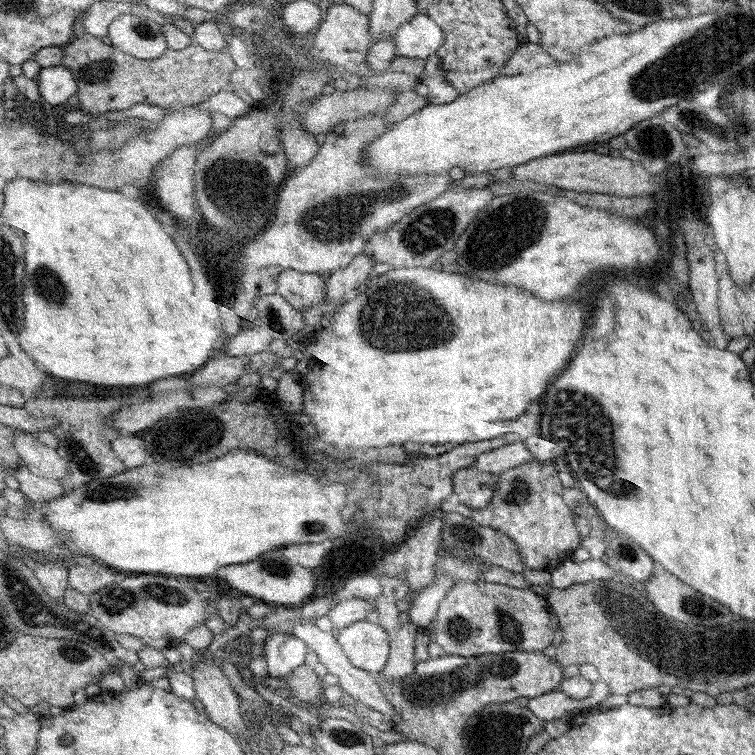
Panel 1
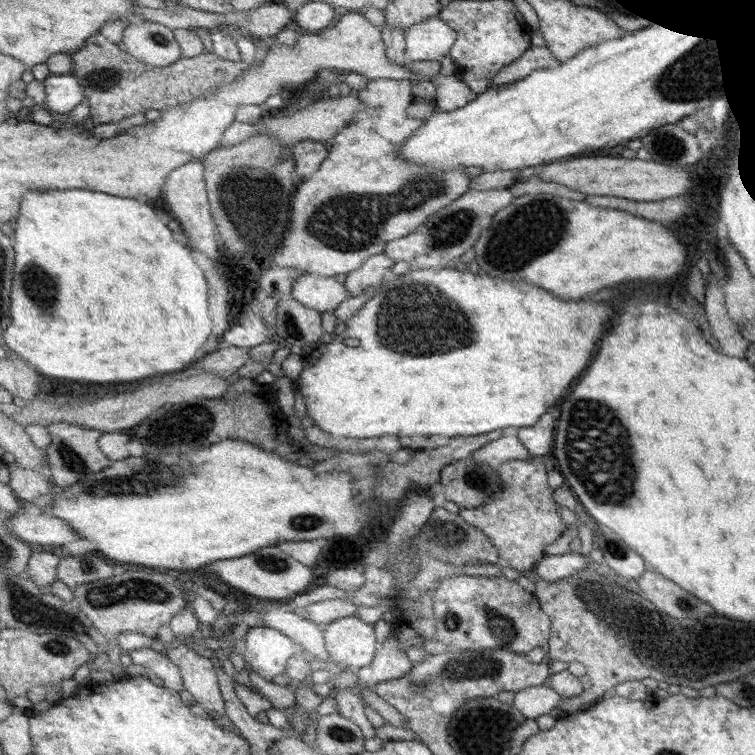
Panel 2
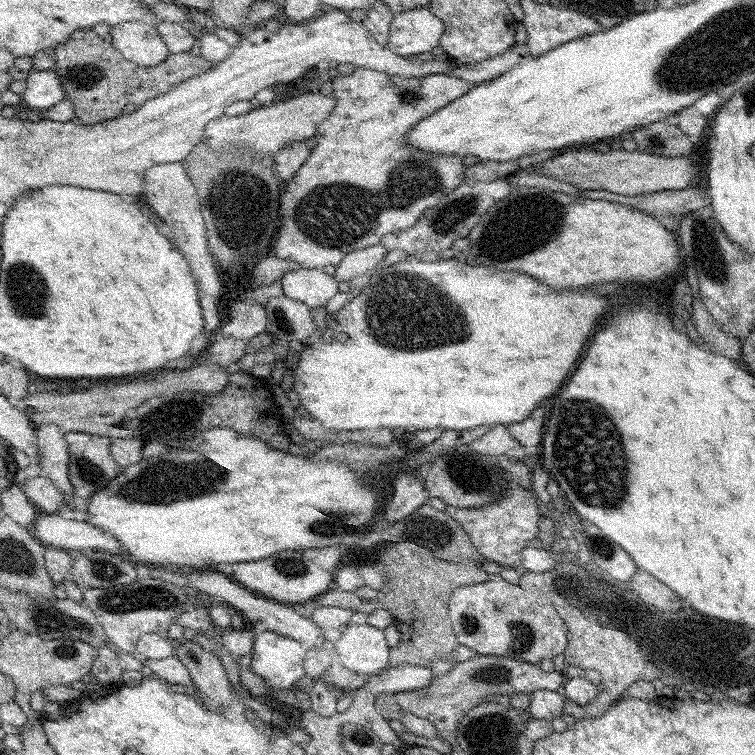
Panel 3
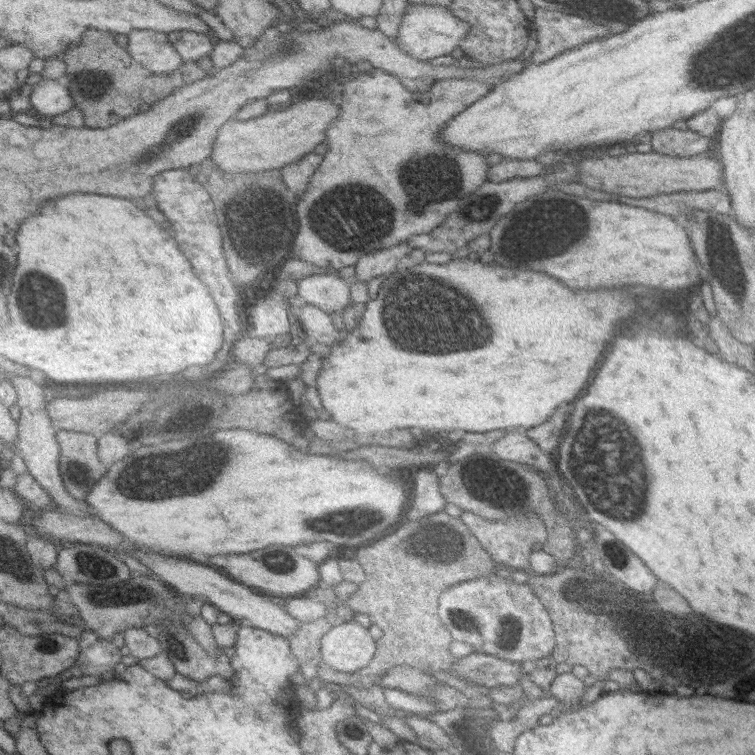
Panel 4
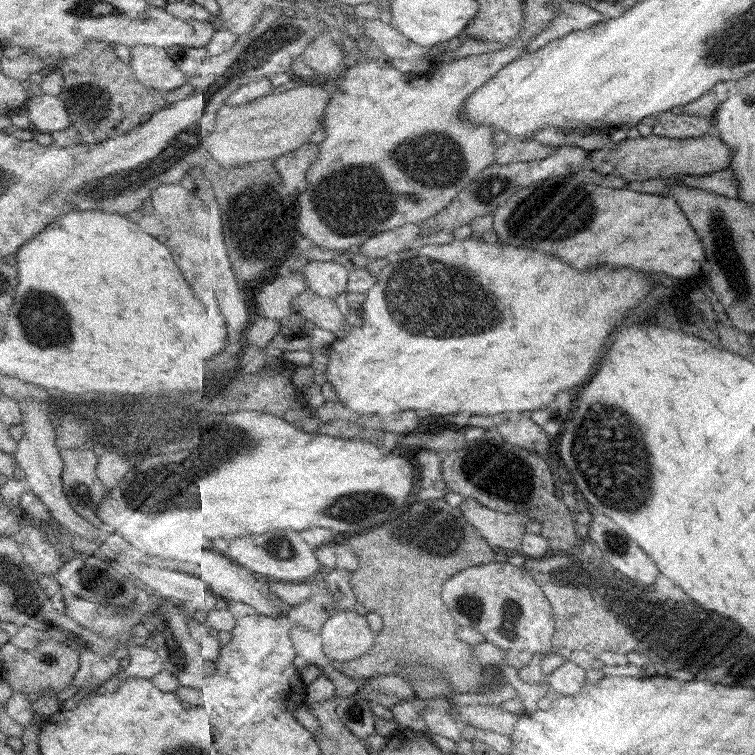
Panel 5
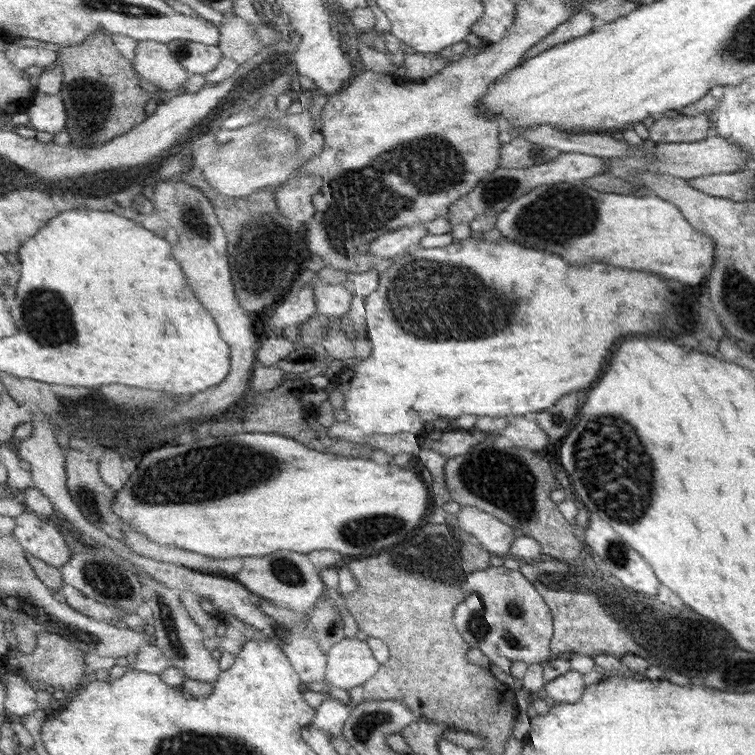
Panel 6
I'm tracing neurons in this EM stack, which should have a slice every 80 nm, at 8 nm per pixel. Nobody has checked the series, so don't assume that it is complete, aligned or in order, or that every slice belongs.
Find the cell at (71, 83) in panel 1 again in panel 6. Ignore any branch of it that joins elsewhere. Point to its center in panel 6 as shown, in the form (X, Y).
(48, 113)

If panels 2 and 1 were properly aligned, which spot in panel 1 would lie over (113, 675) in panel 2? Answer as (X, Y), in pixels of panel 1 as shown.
(125, 680)

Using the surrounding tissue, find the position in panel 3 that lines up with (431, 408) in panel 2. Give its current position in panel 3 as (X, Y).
(417, 403)

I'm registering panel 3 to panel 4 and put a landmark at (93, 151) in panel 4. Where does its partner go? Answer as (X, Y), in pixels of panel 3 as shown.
(79, 146)

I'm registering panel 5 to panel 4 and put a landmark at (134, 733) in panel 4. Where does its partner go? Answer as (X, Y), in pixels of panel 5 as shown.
(135, 747)

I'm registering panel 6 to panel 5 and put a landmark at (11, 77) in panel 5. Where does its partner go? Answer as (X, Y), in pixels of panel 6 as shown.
(13, 72)

